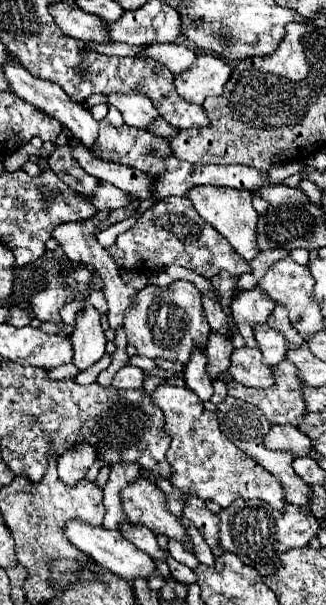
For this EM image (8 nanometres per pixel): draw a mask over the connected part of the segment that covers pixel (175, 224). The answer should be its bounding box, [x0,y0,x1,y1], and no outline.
[108,197,252,279]

